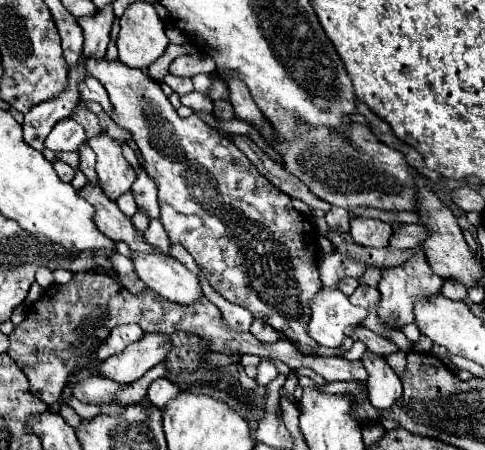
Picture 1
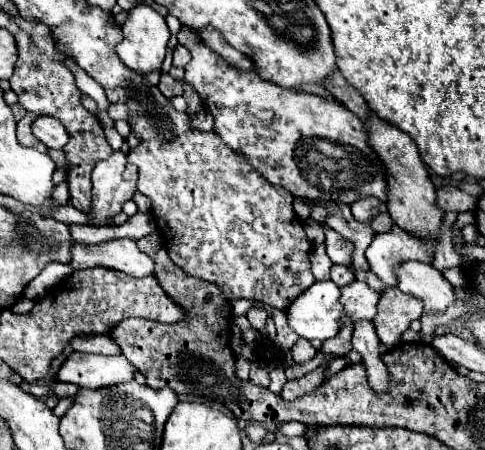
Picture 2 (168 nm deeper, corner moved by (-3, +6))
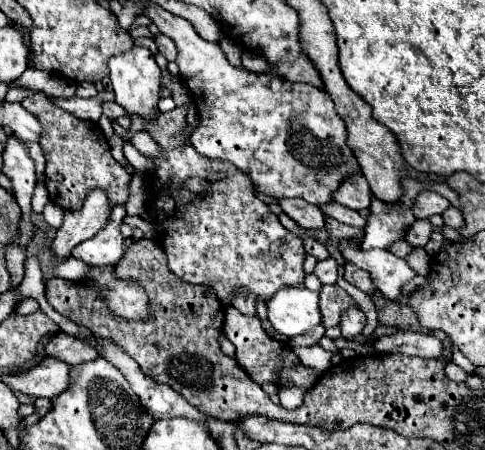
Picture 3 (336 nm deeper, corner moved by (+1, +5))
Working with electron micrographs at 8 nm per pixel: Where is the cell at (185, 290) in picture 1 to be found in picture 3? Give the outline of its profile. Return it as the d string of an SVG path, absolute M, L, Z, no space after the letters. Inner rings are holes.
M116 205L112 209L110 223L92 239L76 245L72 249L72 257L84 261L90 267L116 267L116 263L124 255L124 237L118 231L118 225L122 223L126 215L124 205Z

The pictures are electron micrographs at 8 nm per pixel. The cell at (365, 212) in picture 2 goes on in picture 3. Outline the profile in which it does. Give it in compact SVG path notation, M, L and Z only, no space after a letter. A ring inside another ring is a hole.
M354 175L352 179L346 179L340 185L340 189L336 191L336 195L332 195L332 197L336 203L342 203L348 209L362 211L362 209L370 207L372 193L370 193L368 181L362 175Z

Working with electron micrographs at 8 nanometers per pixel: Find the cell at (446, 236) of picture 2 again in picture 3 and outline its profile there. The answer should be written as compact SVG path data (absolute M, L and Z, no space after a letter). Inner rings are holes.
M426 219L426 221L416 221L414 223L414 227L410 227L408 231L412 231L412 233L408 233L406 235L406 239L408 239L408 243L412 243L412 245L418 245L418 247L422 247L424 243L428 243L430 241L430 235L432 235L432 223Z

